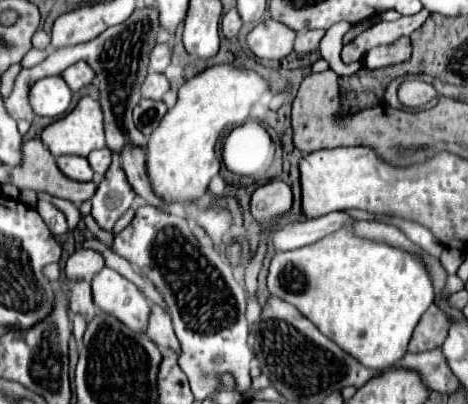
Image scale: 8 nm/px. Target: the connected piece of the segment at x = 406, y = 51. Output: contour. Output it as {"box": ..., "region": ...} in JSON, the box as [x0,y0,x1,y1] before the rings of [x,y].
{"box":[364,38,412,70],"region":[[[404,38],[404,40],[398,40],[396,44],[392,46],[380,46],[380,48],[372,48],[364,62],[370,70],[376,70],[376,68],[384,68],[384,66],[395,65],[408,60],[412,54],[412,42],[410,38]]]}

